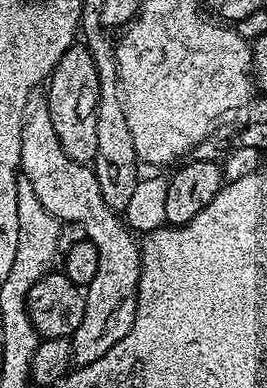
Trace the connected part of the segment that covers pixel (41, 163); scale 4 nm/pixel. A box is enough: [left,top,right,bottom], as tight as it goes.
[19,98,141,366]

